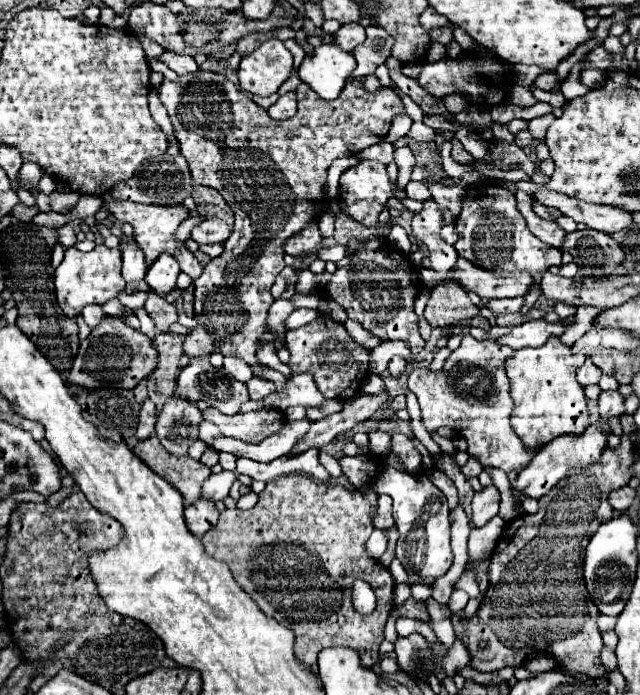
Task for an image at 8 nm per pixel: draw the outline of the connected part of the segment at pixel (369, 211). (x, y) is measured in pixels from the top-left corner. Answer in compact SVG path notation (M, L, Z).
M360 161L358 165L344 171L340 177L340 199L344 203L342 213L350 219L362 223L364 227L374 227L378 223L378 215L382 213L386 201L394 195L394 183L388 179L386 165L380 161Z

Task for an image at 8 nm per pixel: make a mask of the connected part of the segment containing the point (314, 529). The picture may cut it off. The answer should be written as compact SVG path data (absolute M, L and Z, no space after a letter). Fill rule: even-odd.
M284 475L284 477L278 479L278 481L266 483L266 489L260 493L258 503L256 503L250 511L240 511L240 509L226 509L226 511L222 511L218 525L216 525L214 529L210 529L210 531L202 537L202 543L204 543L206 553L208 553L210 557L214 557L214 559L226 561L226 565L230 567L230 571L232 571L236 583L256 601L256 605L258 605L268 617L276 619L276 621L282 623L282 625L292 627L292 631L296 633L296 647L294 647L296 657L298 657L302 663L310 665L312 669L316 669L316 657L318 657L318 653L320 653L324 647L336 647L336 645L338 645L338 647L352 647L352 649L356 649L356 651L360 653L360 657L362 657L362 665L364 665L364 667L374 667L374 665L378 663L378 659L380 659L378 647L380 647L380 643L384 641L384 625L386 625L386 619L388 619L392 607L390 607L390 605L384 605L382 601L378 601L378 605L376 605L376 609L374 609L372 613L362 615L362 613L358 613L358 611L352 607L352 587L350 587L350 583L354 583L354 579L376 579L376 583L392 583L392 597L394 597L394 585L396 585L394 577L390 575L390 571L388 571L380 561L376 563L374 559L370 559L370 555L366 555L366 547L364 547L364 545L366 545L366 539L368 539L370 533L374 531L370 511L372 511L372 507L376 507L376 497L378 497L378 495L376 495L372 489L368 489L366 493L362 493L362 491L358 491L358 489L346 489L346 487L342 487L342 485L314 483L314 481L310 481L308 477L302 477L302 475Z

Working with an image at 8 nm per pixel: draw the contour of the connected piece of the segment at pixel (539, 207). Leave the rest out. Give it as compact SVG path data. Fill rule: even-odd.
M532 201L532 207L534 207L534 213L536 213L540 219L550 219L550 221L554 221L556 217L562 215L558 209L554 209L554 207L546 207L546 205L538 203L538 201Z

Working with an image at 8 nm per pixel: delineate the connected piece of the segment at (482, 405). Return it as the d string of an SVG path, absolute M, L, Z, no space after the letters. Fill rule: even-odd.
M464 335L462 343L466 345L452 351L452 357L442 371L432 373L430 369L414 369L408 377L408 389L418 397L422 409L422 423L428 431L436 431L440 425L454 427L466 439L468 455L478 459L482 467L518 473L528 465L536 451L526 451L510 427L514 405L504 363L514 351L496 341L476 341L470 335Z

